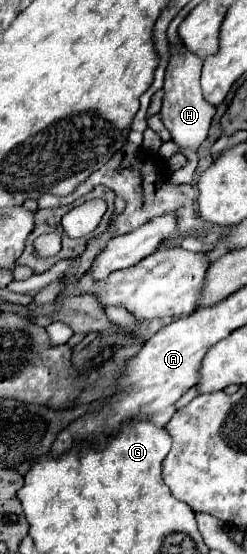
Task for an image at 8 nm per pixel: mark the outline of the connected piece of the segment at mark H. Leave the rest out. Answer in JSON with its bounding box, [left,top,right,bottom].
[160,44,216,148]

